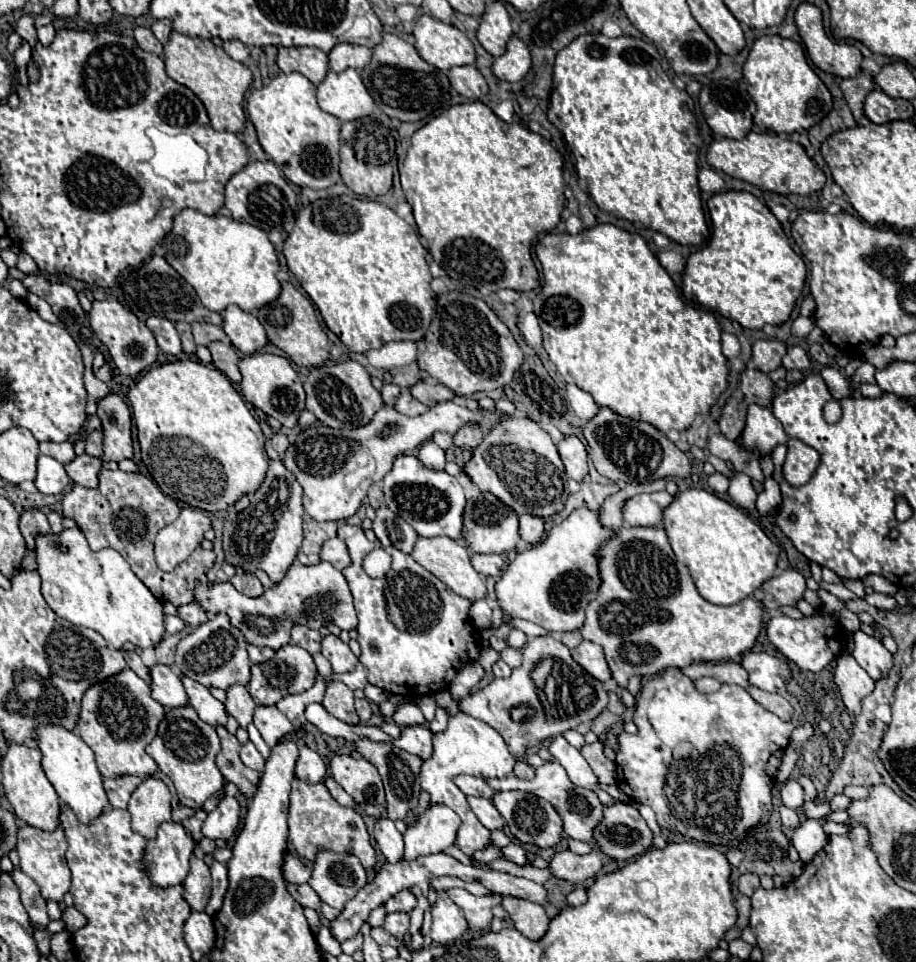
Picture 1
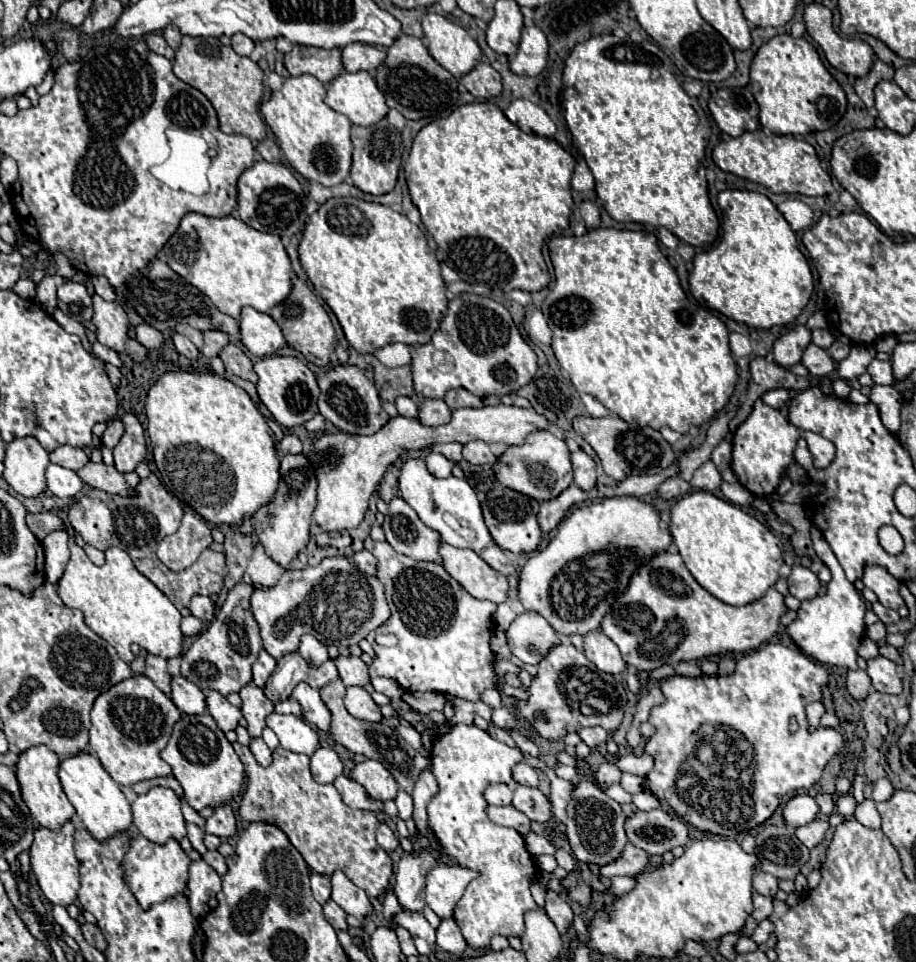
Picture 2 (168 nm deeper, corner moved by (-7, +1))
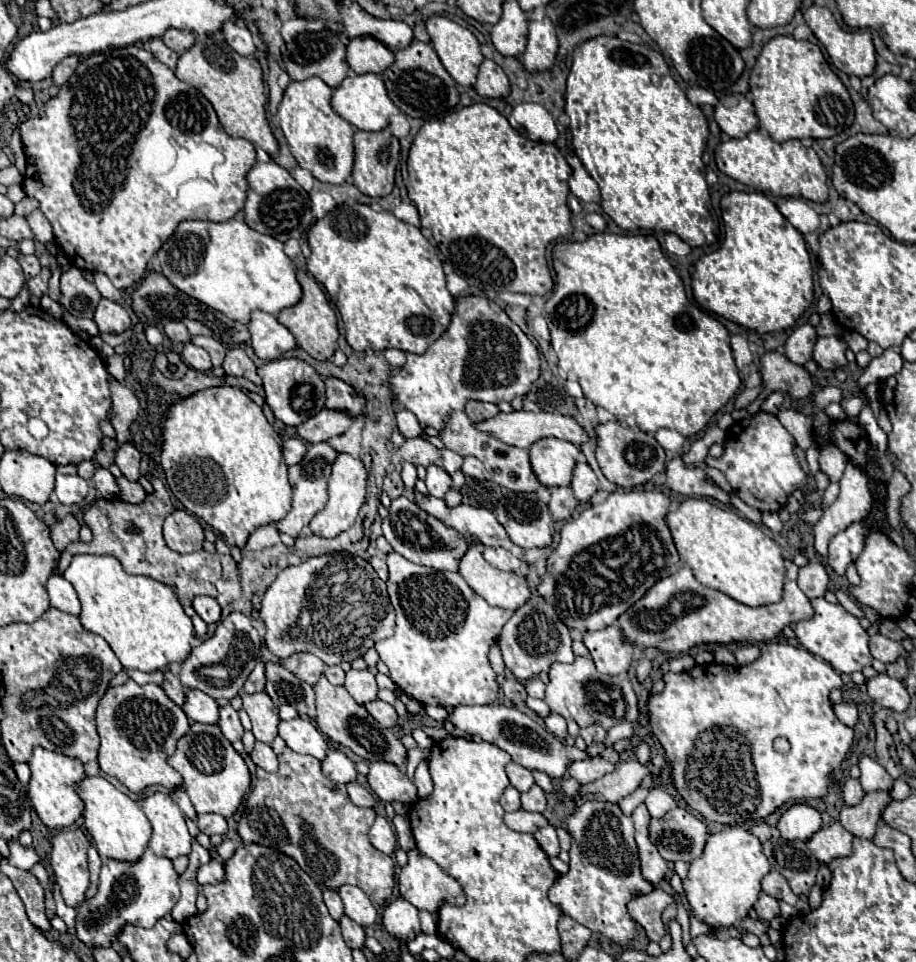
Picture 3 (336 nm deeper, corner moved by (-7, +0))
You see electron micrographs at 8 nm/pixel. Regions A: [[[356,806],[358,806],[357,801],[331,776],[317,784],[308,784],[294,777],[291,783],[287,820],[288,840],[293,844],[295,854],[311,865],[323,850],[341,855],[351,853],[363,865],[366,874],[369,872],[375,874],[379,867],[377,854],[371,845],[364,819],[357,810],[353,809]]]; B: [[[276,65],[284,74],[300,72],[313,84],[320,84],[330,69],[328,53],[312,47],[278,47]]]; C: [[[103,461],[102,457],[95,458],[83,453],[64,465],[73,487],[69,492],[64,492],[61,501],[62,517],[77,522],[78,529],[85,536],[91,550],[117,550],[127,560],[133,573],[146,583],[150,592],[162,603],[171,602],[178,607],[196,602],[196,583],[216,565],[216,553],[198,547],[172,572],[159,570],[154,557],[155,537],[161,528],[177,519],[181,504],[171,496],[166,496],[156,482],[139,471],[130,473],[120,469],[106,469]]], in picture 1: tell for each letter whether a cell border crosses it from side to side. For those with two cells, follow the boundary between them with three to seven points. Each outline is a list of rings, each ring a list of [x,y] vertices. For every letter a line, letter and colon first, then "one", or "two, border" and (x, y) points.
A: two, border (324, 782), (328, 791), (340, 803), (352, 808)
B: one
C: two, border (102, 466), (97, 475), (98, 485), (94, 488), (78, 484), (73, 485)

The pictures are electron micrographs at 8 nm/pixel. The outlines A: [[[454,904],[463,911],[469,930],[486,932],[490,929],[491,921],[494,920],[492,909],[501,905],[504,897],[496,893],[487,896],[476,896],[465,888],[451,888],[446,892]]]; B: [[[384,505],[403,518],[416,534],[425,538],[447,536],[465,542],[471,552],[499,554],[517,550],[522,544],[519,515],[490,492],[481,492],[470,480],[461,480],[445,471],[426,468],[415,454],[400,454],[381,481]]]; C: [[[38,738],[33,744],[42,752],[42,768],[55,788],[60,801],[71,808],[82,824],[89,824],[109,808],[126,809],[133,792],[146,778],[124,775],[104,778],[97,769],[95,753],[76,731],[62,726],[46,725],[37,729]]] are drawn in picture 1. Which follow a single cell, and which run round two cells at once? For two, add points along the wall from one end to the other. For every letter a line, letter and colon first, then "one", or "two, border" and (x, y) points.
A: one
B: two, border (463, 482), (463, 495), (465, 497), (461, 528), (463, 541)
C: two, border (103, 779), (102, 784), (110, 807)

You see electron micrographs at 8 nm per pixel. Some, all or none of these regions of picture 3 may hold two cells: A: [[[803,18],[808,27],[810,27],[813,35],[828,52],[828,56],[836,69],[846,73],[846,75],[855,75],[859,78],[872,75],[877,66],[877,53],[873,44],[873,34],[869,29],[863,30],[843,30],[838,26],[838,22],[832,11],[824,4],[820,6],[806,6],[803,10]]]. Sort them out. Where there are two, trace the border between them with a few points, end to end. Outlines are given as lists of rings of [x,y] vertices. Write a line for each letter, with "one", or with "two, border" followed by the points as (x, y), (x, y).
A: one

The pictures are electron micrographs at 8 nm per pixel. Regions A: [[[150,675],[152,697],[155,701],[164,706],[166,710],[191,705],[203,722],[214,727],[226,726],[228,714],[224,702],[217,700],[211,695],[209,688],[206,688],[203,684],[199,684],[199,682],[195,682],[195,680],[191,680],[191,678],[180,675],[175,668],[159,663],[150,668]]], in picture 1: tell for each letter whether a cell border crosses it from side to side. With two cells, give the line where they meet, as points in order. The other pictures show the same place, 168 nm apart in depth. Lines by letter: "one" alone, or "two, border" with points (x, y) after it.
A: two, border (180, 675), (180, 681), (188, 697), (189, 704)

